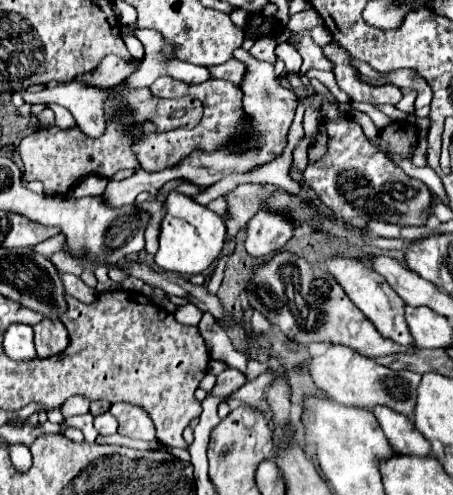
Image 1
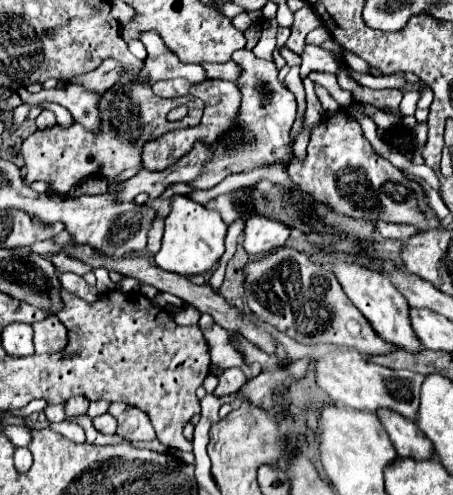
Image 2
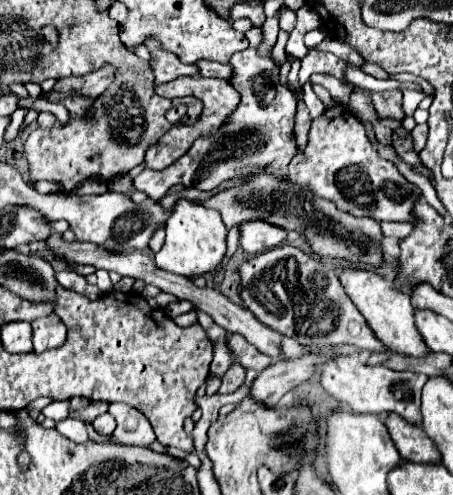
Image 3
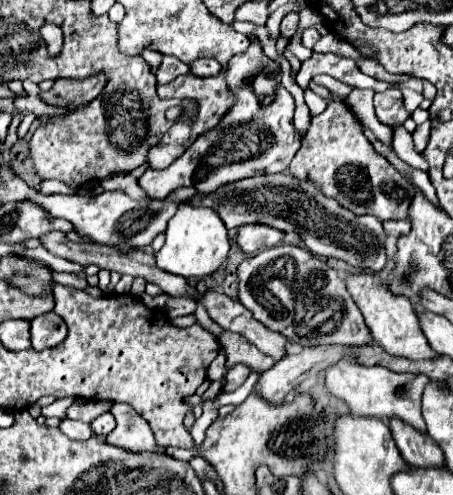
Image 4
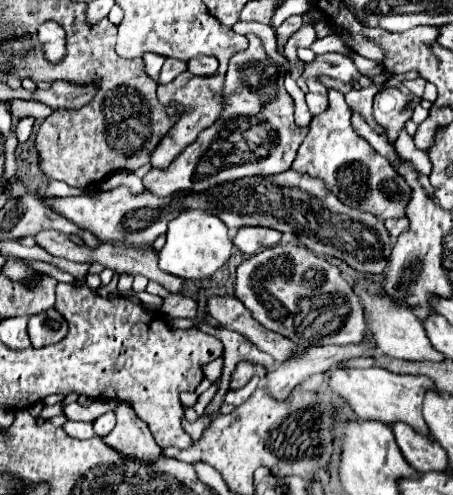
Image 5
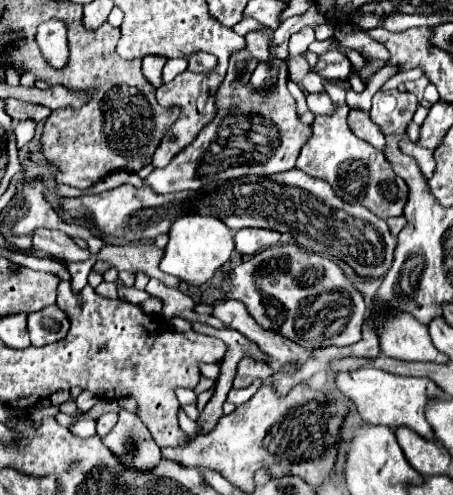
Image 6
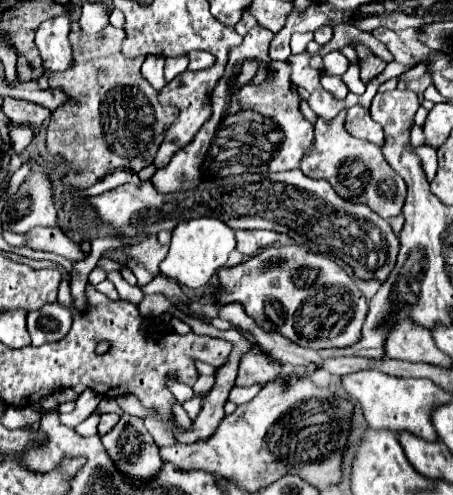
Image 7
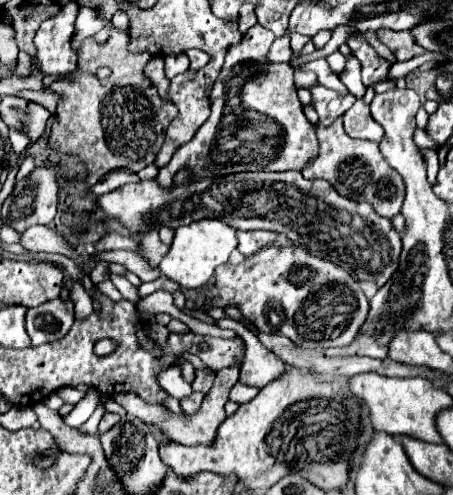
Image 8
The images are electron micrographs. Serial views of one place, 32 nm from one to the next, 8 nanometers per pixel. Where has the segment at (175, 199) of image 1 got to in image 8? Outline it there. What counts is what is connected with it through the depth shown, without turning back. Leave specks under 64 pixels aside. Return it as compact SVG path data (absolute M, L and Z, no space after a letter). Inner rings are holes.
M198 220L190 226L180 226L174 234L174 242L168 254L160 262L160 270L182 288L200 288L212 278L216 266L228 262L228 256L236 248L236 244L236 230L220 220Z

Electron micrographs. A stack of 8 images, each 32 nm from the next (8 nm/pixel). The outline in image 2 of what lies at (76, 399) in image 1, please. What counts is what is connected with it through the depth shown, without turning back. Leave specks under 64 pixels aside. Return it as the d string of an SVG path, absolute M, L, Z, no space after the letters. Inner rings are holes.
M74 396L65 403L65 412L67 417L76 415L77 413L85 413L88 409L90 401L83 396Z

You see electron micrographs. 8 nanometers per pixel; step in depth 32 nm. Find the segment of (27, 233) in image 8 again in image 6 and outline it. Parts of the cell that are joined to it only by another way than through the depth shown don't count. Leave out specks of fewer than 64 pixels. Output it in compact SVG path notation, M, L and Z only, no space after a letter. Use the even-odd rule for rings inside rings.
M38 228L30 234L34 248L54 254L58 258L64 258L66 262L82 262L90 256L88 250L82 250L70 236L66 236L60 230L50 230L50 228Z

